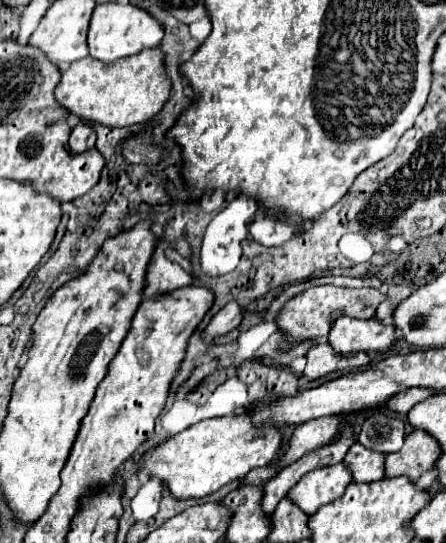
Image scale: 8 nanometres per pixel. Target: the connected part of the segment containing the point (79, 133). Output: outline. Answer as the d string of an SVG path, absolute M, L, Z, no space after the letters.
M80 121L80 123L72 129L72 133L70 133L68 147L70 147L72 153L80 155L80 153L84 153L84 151L90 151L90 149L94 147L94 143L96 143L96 133L94 133L94 129L92 129L88 123L82 123L82 121Z

